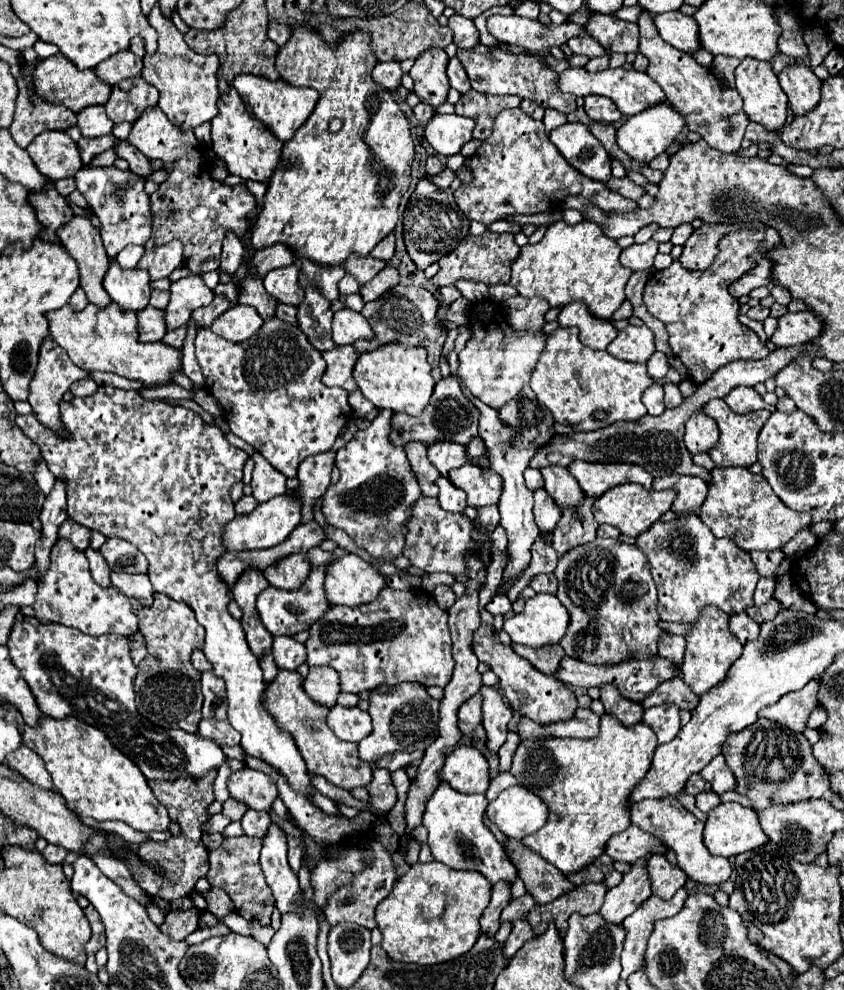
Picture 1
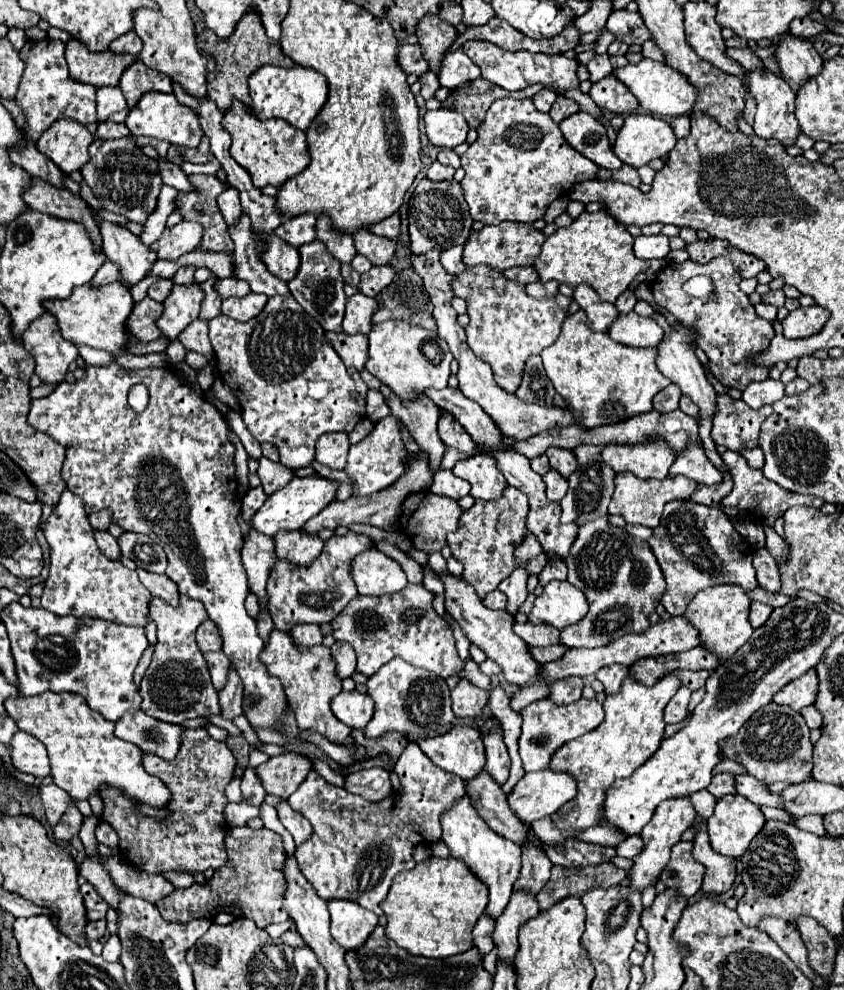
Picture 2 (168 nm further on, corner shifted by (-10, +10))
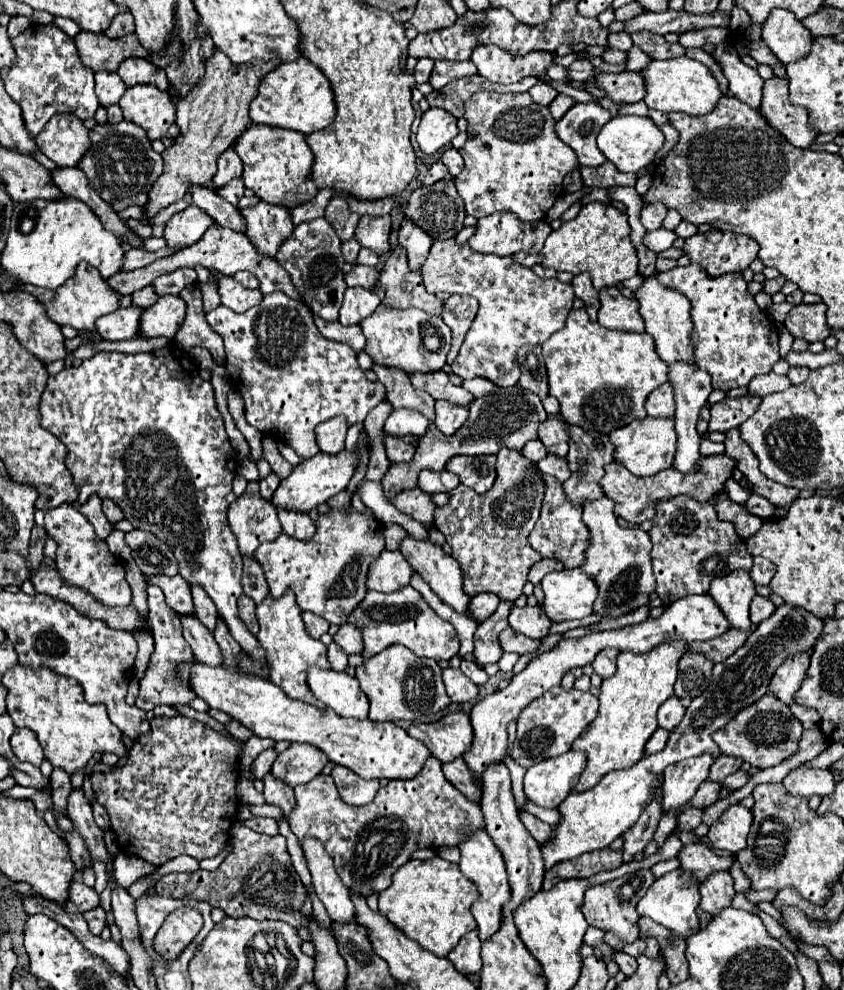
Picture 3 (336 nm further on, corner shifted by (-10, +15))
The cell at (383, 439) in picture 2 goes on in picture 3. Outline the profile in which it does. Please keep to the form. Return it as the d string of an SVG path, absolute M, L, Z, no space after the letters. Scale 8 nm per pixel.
M394 409L394 413L388 417L384 431L394 437L402 435L423 436L427 431L430 423L421 413L410 409Z

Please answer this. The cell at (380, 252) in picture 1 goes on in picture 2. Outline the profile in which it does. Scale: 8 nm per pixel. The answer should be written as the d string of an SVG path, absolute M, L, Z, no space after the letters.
M394 214L394 216L378 222L378 226L370 228L370 232L374 232L376 236L382 236L382 238L398 240L398 238L400 238L400 216Z

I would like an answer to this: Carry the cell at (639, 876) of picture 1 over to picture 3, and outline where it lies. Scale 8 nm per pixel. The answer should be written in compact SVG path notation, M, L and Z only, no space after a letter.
M702 753L698 757L666 767L662 811L666 813L666 811L686 805L694 797L698 785L708 779L712 763L714 763L714 757L710 753Z

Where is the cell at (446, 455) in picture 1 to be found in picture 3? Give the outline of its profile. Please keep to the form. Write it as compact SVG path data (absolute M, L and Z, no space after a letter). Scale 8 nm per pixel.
M436 401L436 419L434 419L434 425L450 435L454 433L456 429L460 429L464 425L468 417L468 407L460 407L460 405L450 405L448 401Z

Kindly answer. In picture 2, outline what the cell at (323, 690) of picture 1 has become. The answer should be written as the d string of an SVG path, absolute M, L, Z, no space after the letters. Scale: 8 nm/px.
M336 642L332 648L332 658L336 662L336 676L340 680L344 678L350 678L354 674L354 668L356 668L356 658L354 658L354 650L342 642Z

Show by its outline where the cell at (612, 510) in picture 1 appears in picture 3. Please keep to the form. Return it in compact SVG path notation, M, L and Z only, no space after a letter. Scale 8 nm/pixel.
M720 453L720 455L700 457L696 467L698 469L694 473L680 473L674 467L670 467L652 477L636 477L626 467L622 467L618 461L612 461L610 465L606 465L606 475L602 477L600 487L604 495L616 503L614 507L616 517L622 517L628 523L642 523L654 517L654 509L658 501L666 501L676 495L688 495L698 501L712 501L716 495L724 491L724 483L732 477L736 461L728 457L726 453Z

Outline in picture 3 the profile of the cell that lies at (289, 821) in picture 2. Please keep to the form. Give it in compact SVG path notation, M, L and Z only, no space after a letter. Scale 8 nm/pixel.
M270 773L262 781L264 781L266 803L282 807L282 811L288 815L290 809L294 807L294 791L292 791L292 787L286 785L284 781L280 781L278 777L270 775Z

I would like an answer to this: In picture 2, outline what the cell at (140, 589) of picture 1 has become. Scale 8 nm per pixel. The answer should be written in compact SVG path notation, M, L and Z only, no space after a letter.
M142 568L136 570L140 582L152 592L152 596L162 598L168 604L176 604L178 606L178 588L174 586L174 582L170 582L170 578L166 578L164 574L154 574L154 572L146 572Z

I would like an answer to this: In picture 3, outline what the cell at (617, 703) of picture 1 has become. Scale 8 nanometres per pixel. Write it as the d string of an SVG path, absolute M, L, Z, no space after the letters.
M602 649L602 651L596 655L594 663L592 663L594 671L596 671L602 679L610 677L610 675L616 671L616 657L618 657L618 651L616 651L616 649Z

